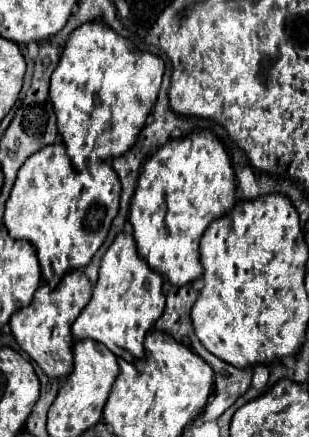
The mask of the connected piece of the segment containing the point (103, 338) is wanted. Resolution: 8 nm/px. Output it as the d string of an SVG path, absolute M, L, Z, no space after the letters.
M118 234L102 258L98 282L88 306L72 324L72 336L76 340L96 340L118 358L134 362L144 356L144 338L162 316L164 306L166 298L162 294L162 276L138 256L132 236Z

